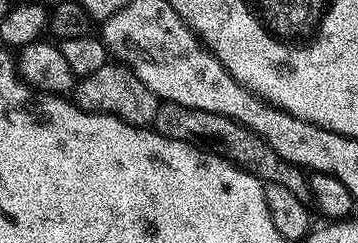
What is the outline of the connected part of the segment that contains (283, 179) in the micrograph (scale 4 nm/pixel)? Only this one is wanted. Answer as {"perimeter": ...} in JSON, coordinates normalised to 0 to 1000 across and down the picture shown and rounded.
{"perimeter":[[[455,420],[447,424],[433,473],[427,527],[475,576],[520,576],[598,626],[645,675],[659,675],[682,708],[718,728],[726,749],[796,765],[796,782],[818,782],[818,798],[835,823],[852,831],[869,811],[863,741],[849,695],[830,687],[827,675],[793,675],[785,634],[774,634],[774,617],[763,617],[763,601],[751,601],[740,568],[729,568],[707,535],[634,477]]]}

